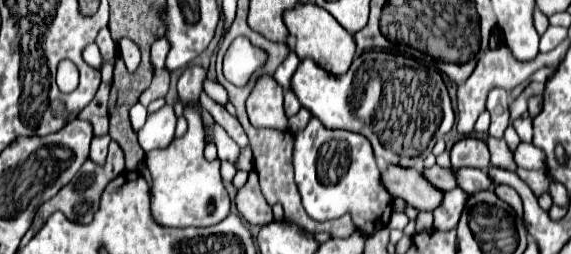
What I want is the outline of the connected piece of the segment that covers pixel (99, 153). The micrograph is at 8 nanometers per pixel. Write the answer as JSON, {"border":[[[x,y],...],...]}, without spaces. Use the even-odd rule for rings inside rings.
{"border":[[[99,135],[99,137],[93,137],[91,141],[91,159],[95,159],[95,163],[103,163],[103,159],[107,157],[107,145],[109,145],[111,137],[109,135]]]}

